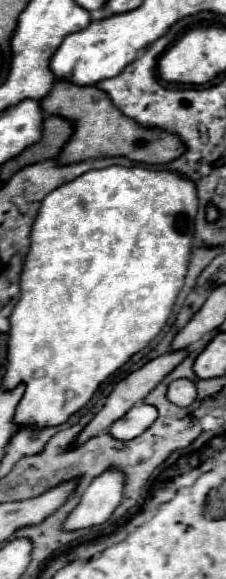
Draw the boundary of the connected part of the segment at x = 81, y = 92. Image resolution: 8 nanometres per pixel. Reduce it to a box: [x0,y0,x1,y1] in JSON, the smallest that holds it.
[41,82,185,166]

